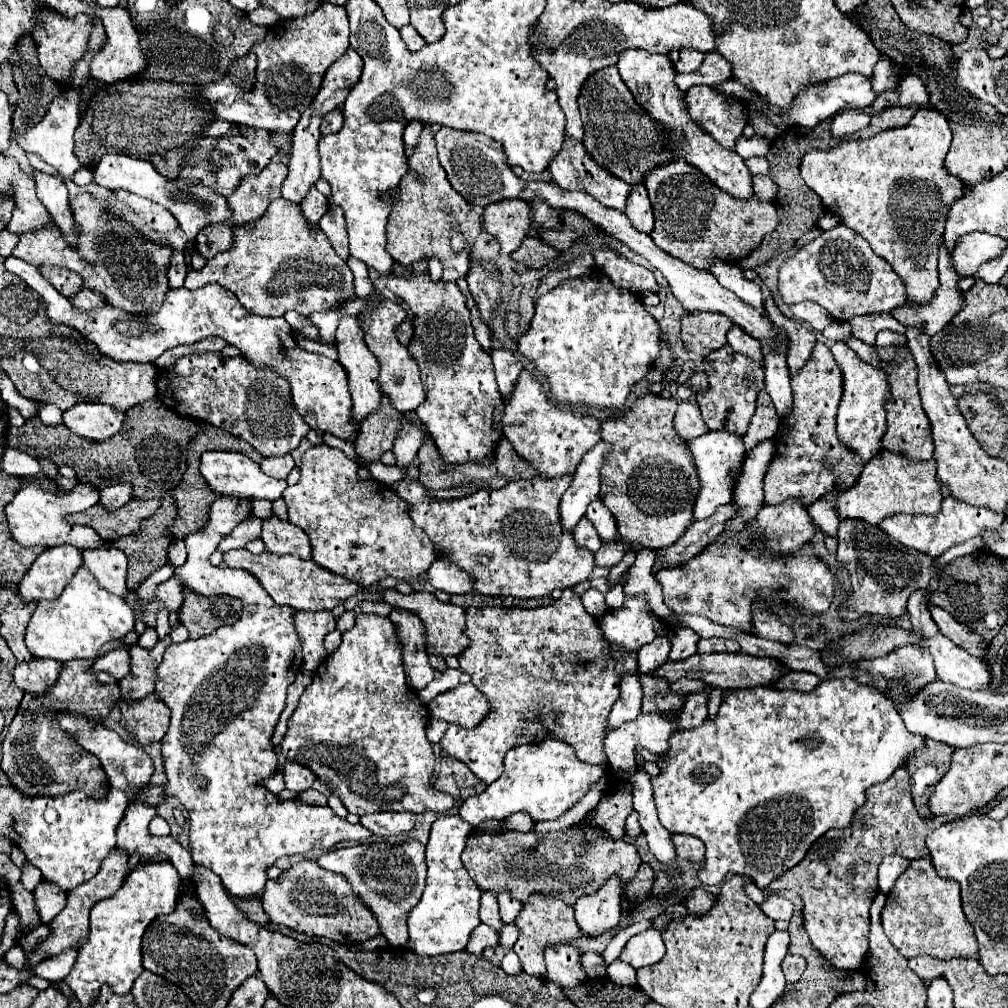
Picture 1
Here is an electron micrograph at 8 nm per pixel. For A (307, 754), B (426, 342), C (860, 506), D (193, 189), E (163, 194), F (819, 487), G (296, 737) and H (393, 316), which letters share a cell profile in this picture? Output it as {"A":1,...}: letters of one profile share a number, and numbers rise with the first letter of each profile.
{"A":1,"B":2,"C":3,"D":4,"E":4,"F":5,"G":1,"H":6}

